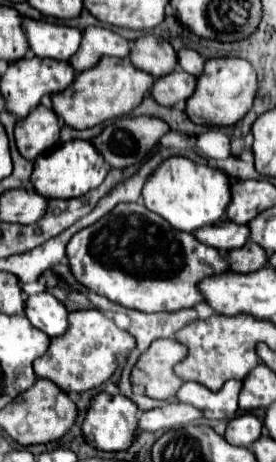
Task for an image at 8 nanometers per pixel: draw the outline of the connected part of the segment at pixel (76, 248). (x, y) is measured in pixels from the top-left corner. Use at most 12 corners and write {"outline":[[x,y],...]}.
{"outline":[[142,203],[78,231],[78,283],[146,313],[194,307],[218,249]]}

